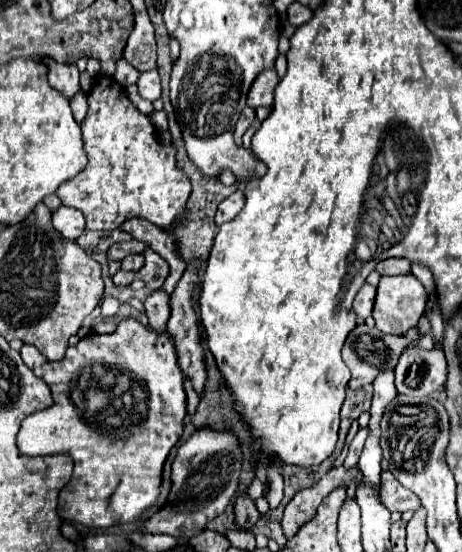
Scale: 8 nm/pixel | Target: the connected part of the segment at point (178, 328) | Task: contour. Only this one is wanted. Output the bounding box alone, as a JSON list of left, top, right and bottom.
[167,270,207,396]

